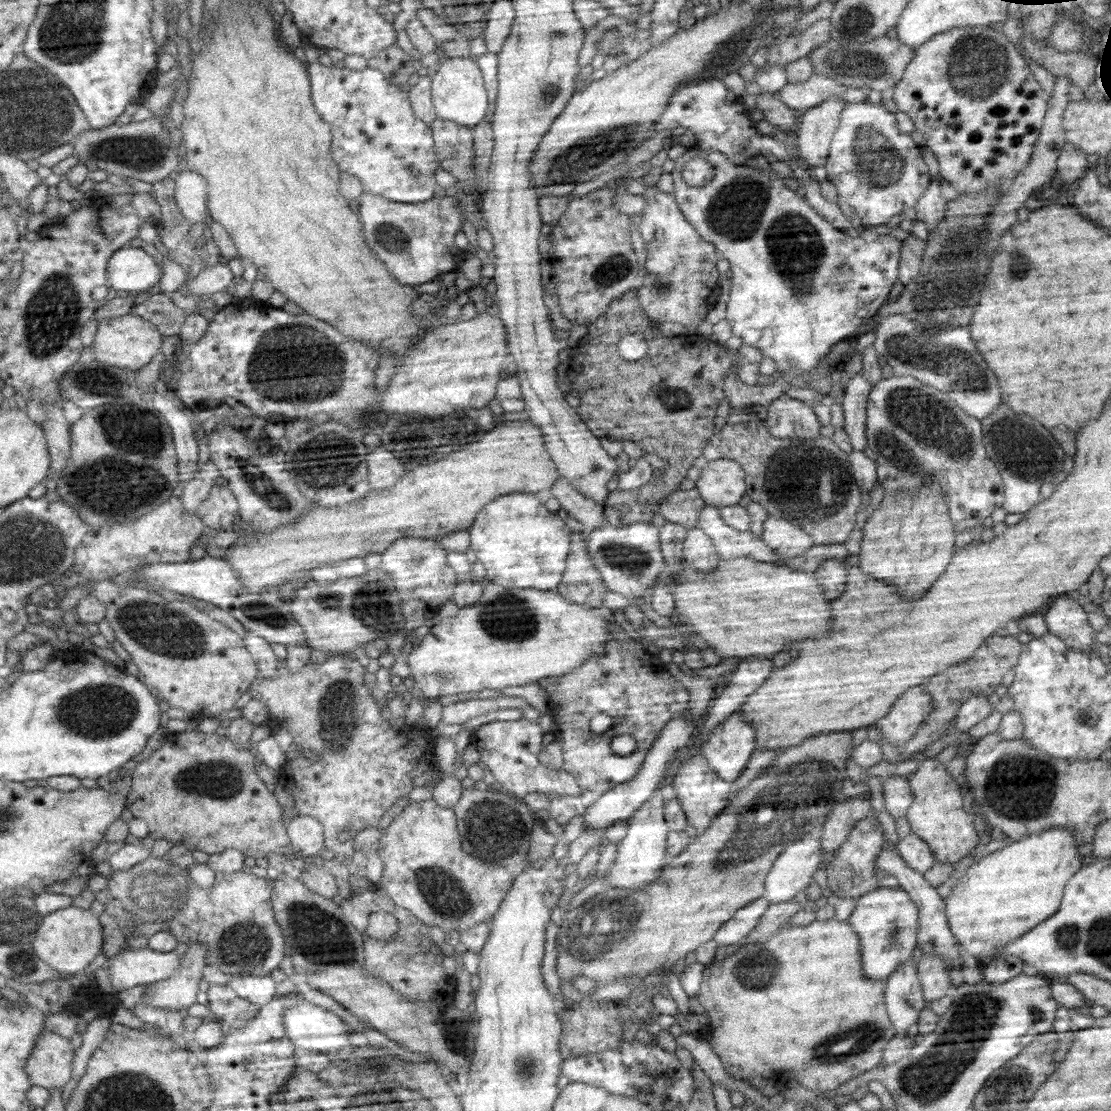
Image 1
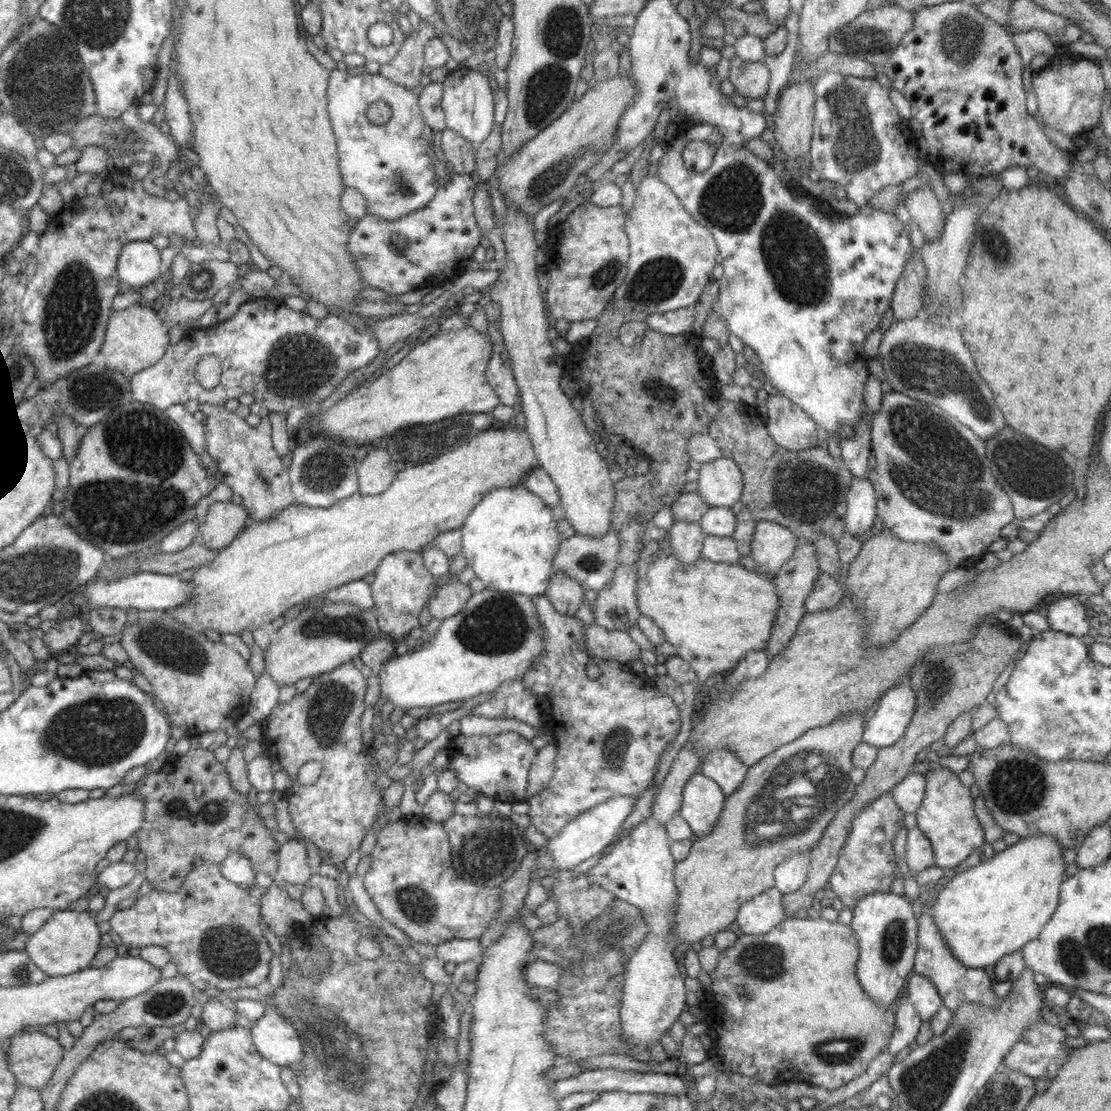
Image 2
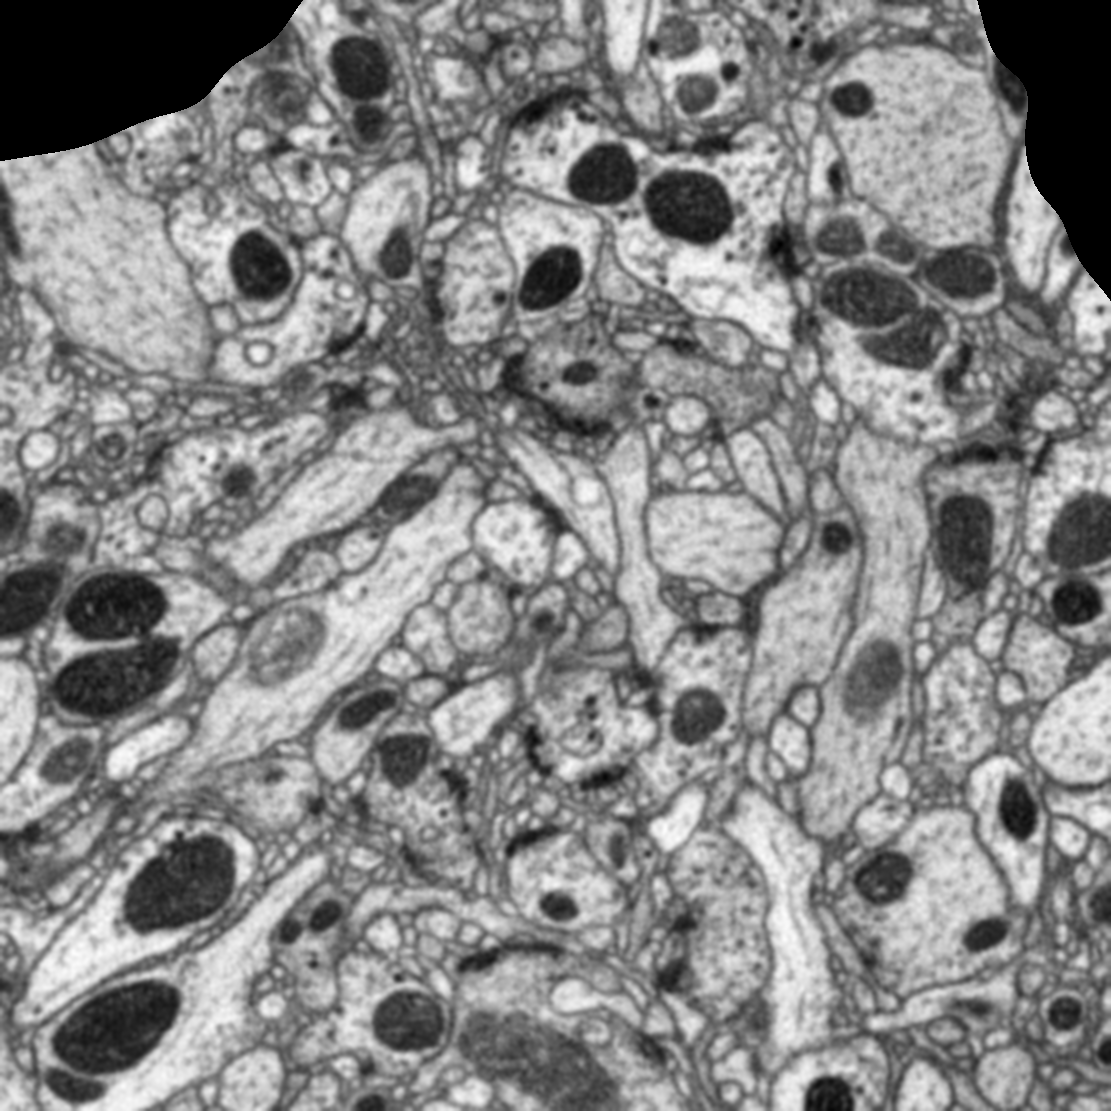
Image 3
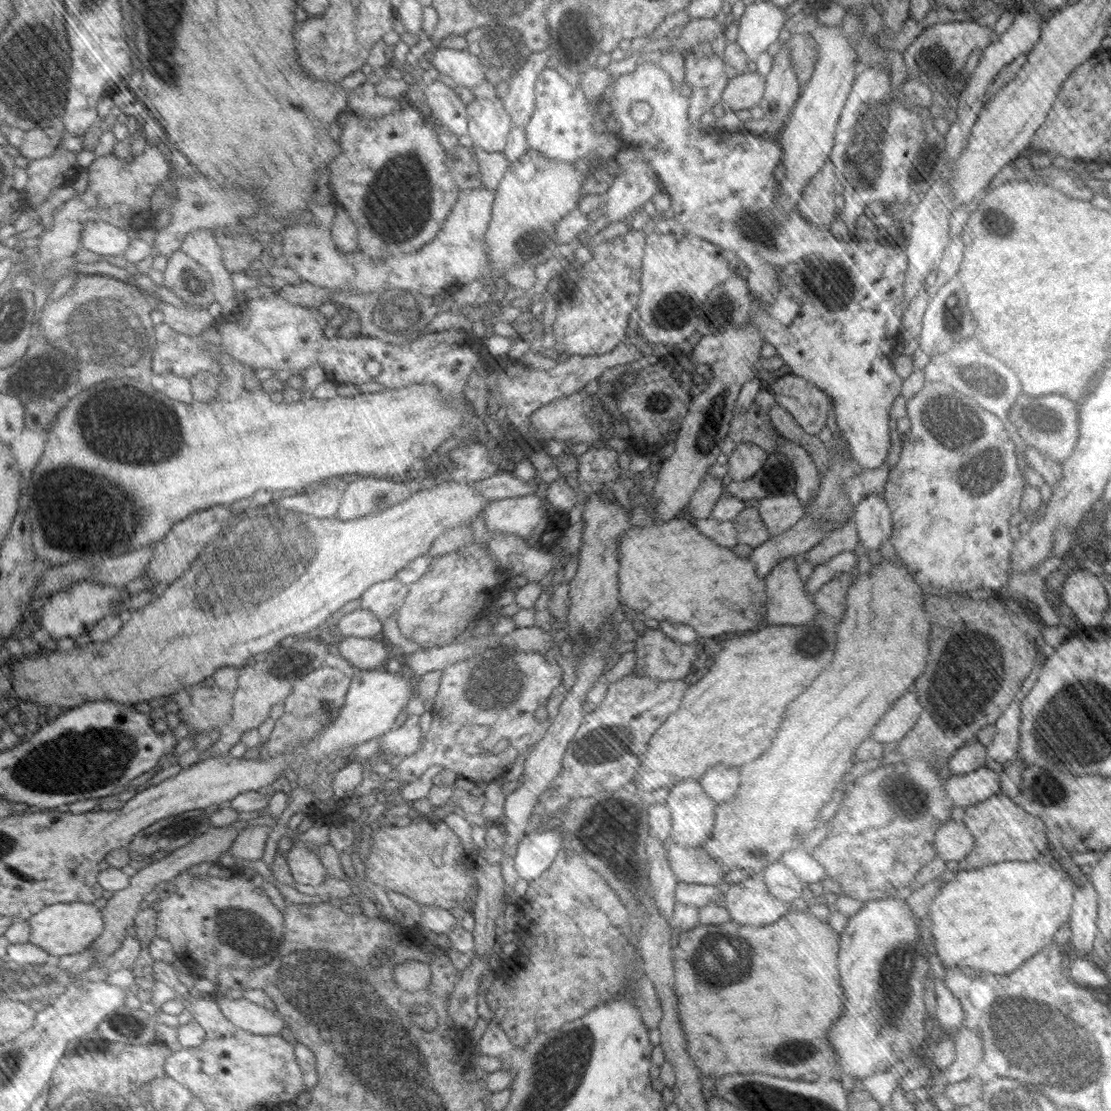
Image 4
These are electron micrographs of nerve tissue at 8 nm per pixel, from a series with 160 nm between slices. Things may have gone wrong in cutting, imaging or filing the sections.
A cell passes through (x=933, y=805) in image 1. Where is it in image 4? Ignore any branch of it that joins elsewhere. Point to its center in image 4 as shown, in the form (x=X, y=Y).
(x=1004, y=833)

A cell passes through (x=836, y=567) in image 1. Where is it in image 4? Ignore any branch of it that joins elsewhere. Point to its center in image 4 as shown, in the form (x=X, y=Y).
(x=830, y=599)

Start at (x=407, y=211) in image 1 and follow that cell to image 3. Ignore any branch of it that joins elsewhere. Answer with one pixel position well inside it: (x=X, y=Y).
(x=316, y=322)

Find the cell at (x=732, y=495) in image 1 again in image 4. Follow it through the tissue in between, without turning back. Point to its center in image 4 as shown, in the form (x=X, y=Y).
(x=745, y=461)

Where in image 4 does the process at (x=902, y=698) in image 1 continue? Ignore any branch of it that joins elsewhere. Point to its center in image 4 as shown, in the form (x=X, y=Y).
(x=898, y=721)

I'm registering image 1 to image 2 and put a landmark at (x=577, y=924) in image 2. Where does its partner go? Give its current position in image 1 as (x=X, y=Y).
(x=575, y=922)

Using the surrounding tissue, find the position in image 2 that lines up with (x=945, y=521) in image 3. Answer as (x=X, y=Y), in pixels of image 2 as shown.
(x=926, y=669)

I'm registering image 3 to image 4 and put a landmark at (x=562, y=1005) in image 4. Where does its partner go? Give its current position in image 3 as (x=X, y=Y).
(x=735, y=981)

